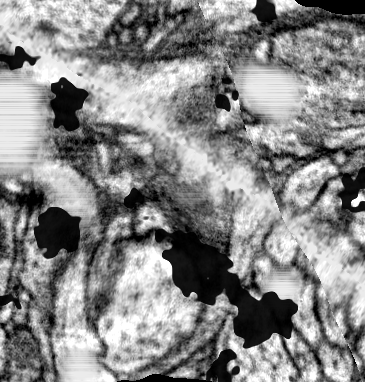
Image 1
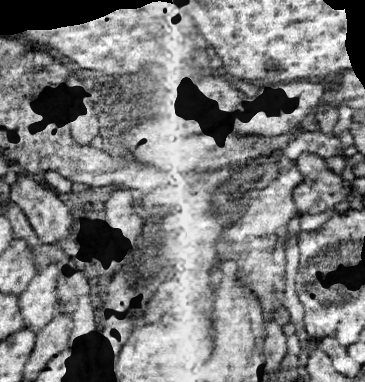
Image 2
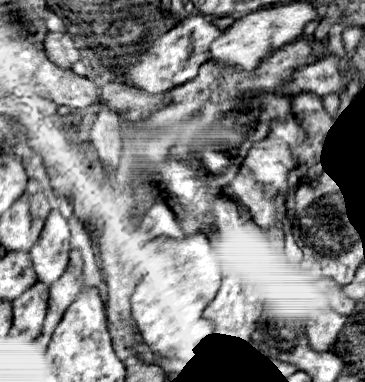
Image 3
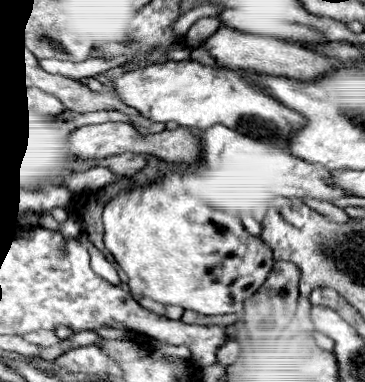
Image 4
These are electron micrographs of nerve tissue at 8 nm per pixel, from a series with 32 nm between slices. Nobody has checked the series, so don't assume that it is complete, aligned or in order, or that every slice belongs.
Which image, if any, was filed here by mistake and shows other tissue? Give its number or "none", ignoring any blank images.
4

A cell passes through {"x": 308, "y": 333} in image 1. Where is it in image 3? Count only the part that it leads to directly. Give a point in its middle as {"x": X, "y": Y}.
{"x": 31, "y": 308}

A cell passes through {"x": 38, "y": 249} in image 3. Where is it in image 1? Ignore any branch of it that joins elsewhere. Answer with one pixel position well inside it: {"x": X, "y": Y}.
{"x": 284, "y": 241}

